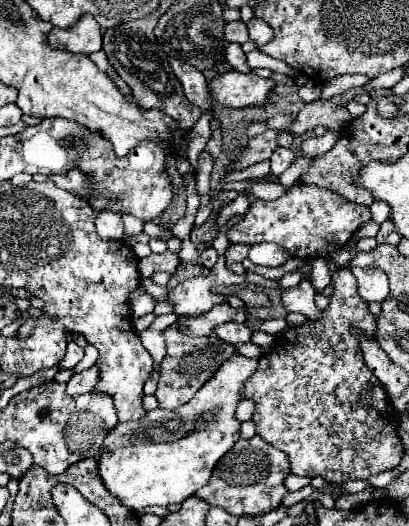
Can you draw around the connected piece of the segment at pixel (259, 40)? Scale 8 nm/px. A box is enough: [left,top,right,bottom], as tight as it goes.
[247,17,274,47]

